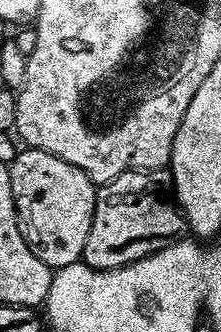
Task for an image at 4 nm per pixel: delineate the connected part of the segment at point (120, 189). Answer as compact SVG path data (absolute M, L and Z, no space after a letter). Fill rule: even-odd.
M131 169L98 186L93 223L89 227L89 239L81 260L94 269L120 269L161 251L184 229L183 213L175 204L170 172L163 169Z

